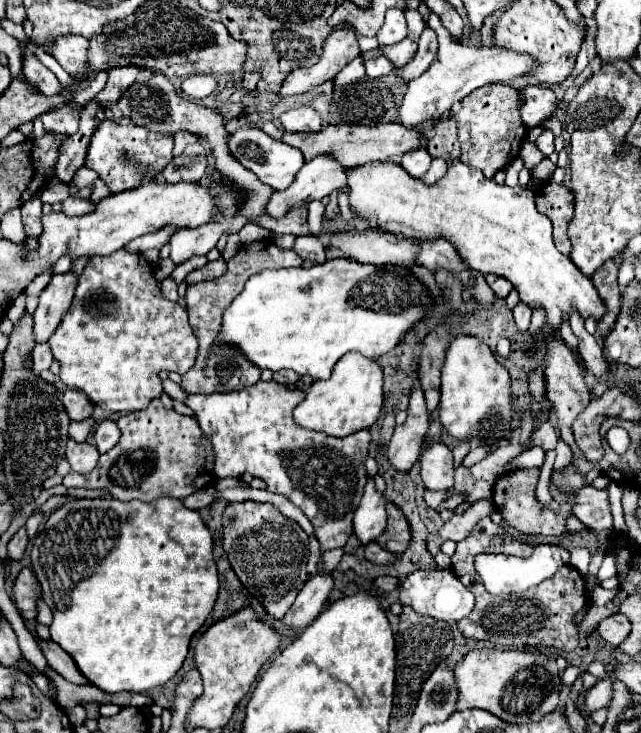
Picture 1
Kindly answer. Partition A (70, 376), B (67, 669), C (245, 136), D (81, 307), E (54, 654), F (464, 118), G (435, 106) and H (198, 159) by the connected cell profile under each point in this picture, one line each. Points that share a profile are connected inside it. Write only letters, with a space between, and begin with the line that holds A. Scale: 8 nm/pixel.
A D
B E
C
F
G
H

